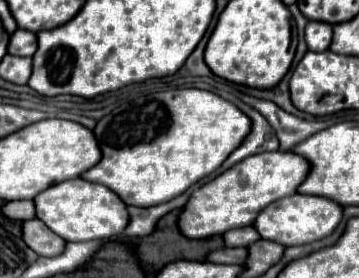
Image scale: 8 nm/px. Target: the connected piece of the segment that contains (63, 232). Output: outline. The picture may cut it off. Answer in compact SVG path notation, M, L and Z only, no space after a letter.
M82 178L66 180L60 184L54 184L40 192L40 196L34 198L38 218L58 236L62 236L66 242L86 242L86 240L106 240L112 236L118 236L126 230L128 224L128 208L118 198L116 192L110 192L110 188L94 182L86 182Z

